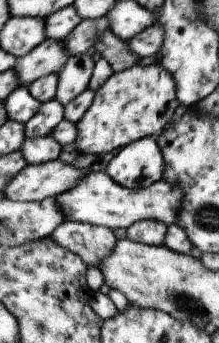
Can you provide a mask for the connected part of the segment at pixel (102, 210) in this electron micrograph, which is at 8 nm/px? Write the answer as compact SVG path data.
M104 171L84 173L84 176L69 190L58 195L56 198L58 208L64 213L65 220L72 222L83 222L116 230L126 230L132 223L153 220L163 225L175 224L178 220L178 209L182 202L182 189L174 187L173 184L160 180L153 182L149 187L129 189L115 183Z

